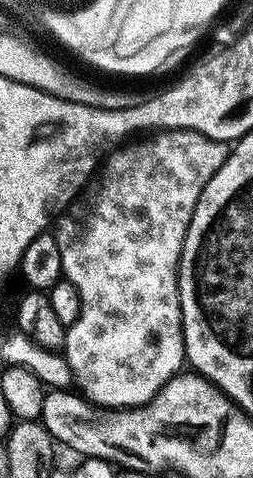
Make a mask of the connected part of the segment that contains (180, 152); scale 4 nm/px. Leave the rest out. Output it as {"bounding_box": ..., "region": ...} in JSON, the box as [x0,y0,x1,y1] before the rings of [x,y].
{"bounding_box":[54,130,229,408],"region":[[[162,130],[143,140],[121,145],[105,157],[99,173],[81,190],[79,198],[60,215],[55,223],[54,235],[61,252],[63,277],[70,284],[74,284],[80,297],[80,315],[78,320],[74,320],[72,326],[67,327],[62,353],[72,370],[75,385],[80,385],[79,393],[89,403],[100,408],[144,406],[171,378],[181,373],[186,359],[184,357],[184,336],[180,325],[180,293],[176,287],[176,269],[180,266],[182,244],[186,240],[186,232],[190,228],[190,220],[194,216],[194,208],[198,204],[202,188],[206,184],[210,184],[214,172],[218,172],[218,168],[222,168],[229,153],[229,143],[214,142],[193,130]]]}

